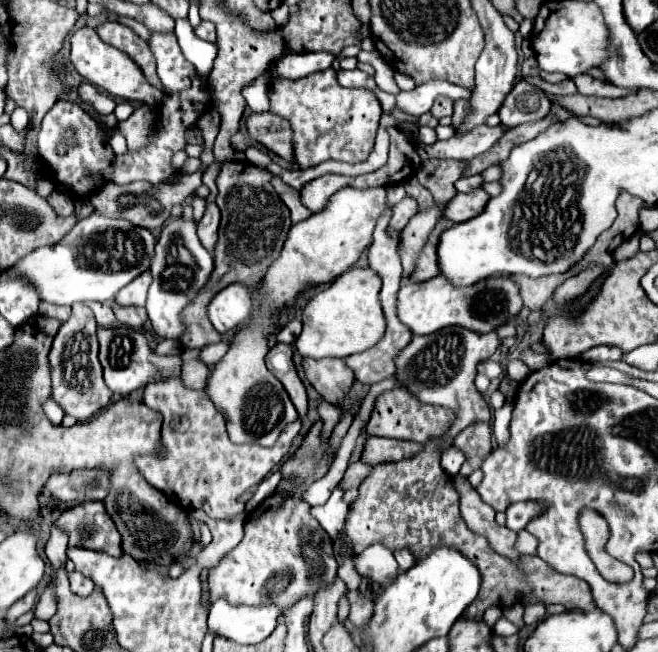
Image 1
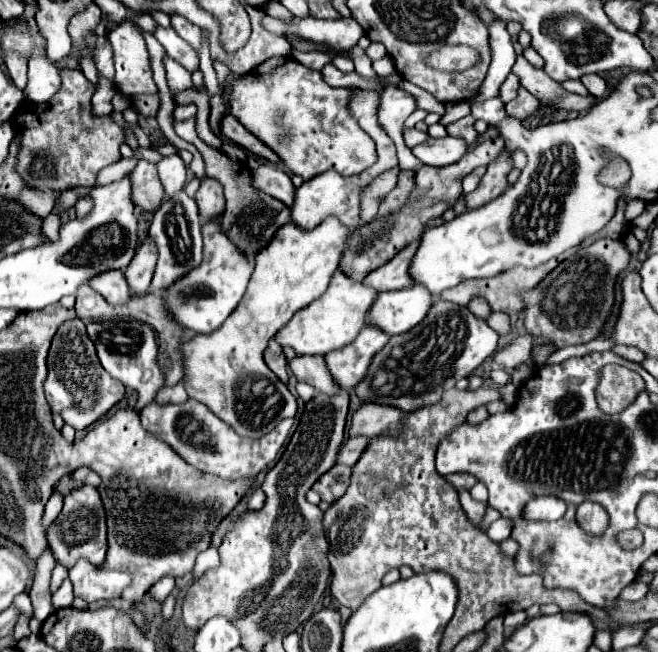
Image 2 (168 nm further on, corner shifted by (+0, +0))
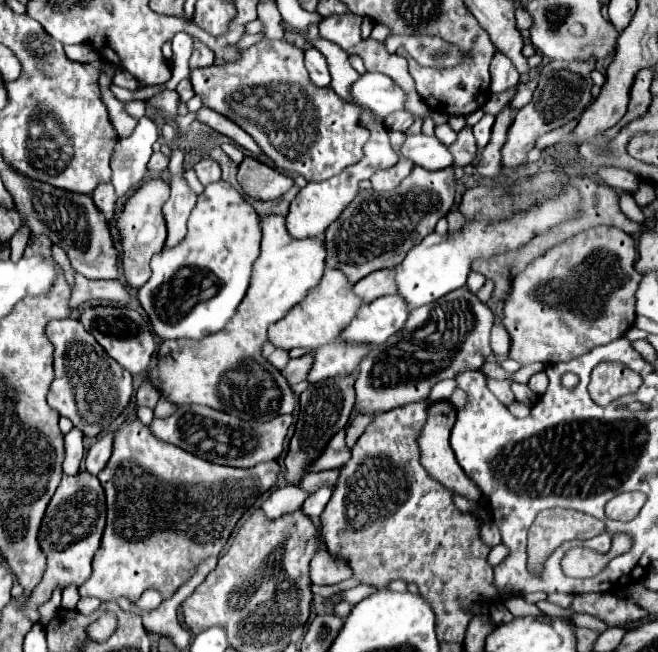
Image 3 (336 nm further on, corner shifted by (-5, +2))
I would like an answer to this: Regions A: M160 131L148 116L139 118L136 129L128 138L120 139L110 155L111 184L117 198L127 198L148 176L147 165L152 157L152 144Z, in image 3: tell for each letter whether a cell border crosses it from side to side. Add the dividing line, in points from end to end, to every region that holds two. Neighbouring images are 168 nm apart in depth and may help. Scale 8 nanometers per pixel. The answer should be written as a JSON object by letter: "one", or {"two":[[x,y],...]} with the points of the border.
{"A":"one"}

